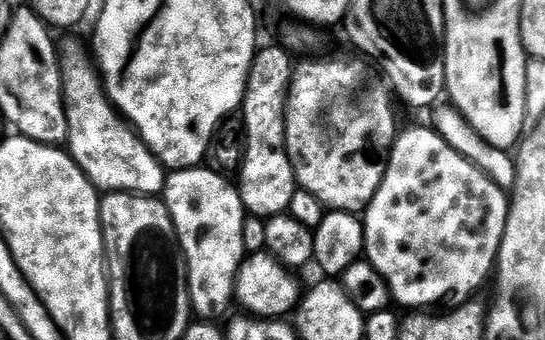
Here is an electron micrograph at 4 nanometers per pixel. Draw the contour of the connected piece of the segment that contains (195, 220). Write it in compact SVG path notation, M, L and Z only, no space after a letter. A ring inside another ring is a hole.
M198 166L195 168L178 168L170 171L165 177L165 187L163 189L163 199L167 210L173 219L173 225L177 231L177 237L181 243L181 249L185 251L185 261L189 267L189 303L191 312L198 321L201 322L221 322L221 319L229 312L229 307L234 307L235 293L237 290L237 272L241 268L241 263L245 261L247 251L244 246L244 226L247 219L245 204L241 200L241 193L236 187L229 185L230 181L222 176L220 172L212 172L207 166Z

